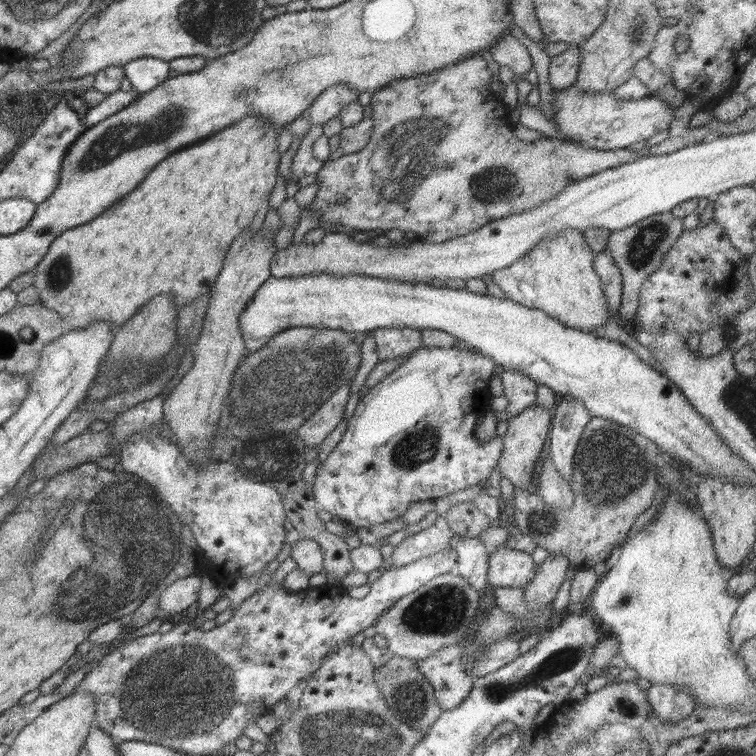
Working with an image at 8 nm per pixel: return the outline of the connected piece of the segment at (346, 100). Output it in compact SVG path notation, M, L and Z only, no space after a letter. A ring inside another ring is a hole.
M339 83L328 86L308 106L310 128L313 125L322 125L330 118L338 116L344 106L357 100L357 96L358 92L346 84Z

